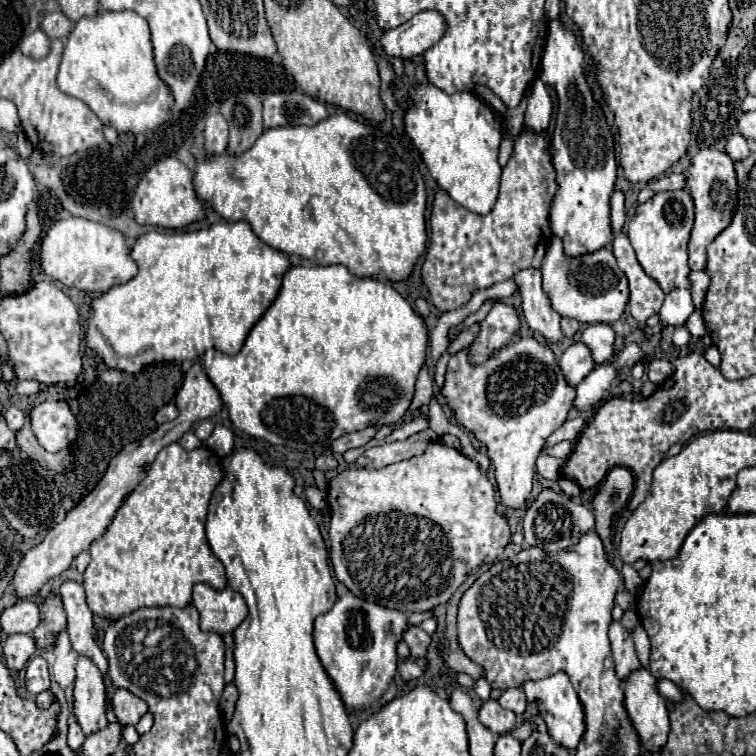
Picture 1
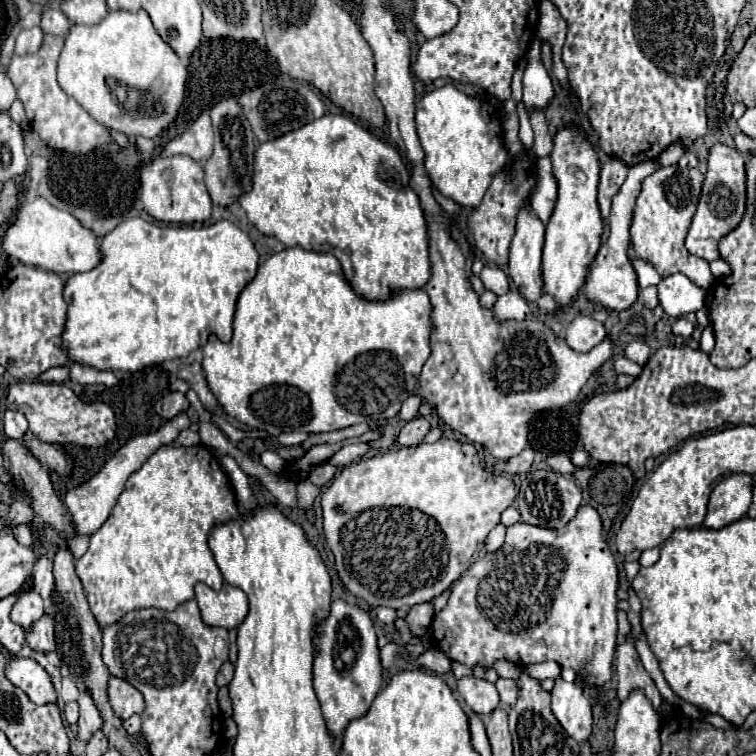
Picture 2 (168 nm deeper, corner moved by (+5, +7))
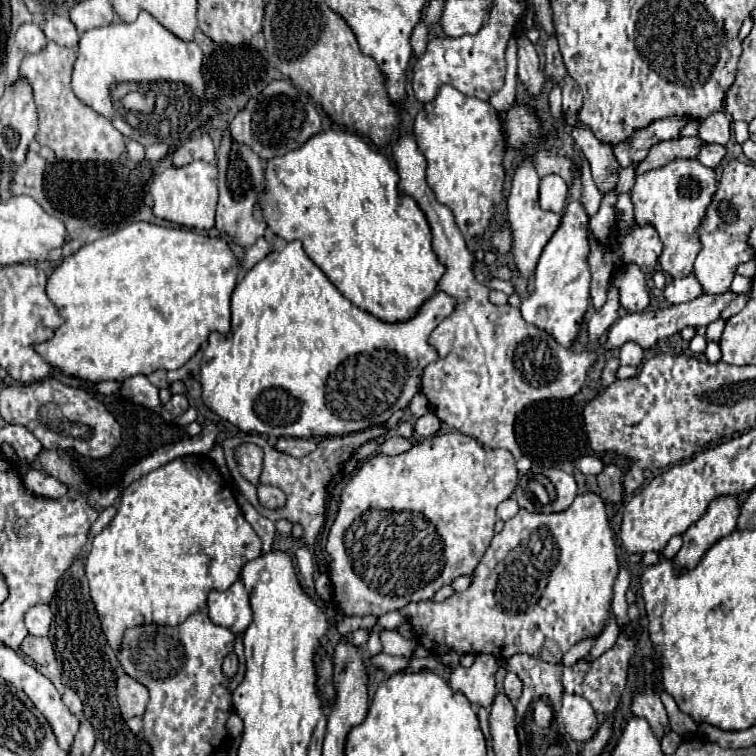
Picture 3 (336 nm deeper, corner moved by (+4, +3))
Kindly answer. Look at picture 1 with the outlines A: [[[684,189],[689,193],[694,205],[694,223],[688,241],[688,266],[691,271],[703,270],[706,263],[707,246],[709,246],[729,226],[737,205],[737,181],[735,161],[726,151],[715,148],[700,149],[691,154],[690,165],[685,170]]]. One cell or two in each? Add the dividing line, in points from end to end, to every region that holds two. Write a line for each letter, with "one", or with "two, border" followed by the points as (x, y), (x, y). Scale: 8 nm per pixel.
A: one

